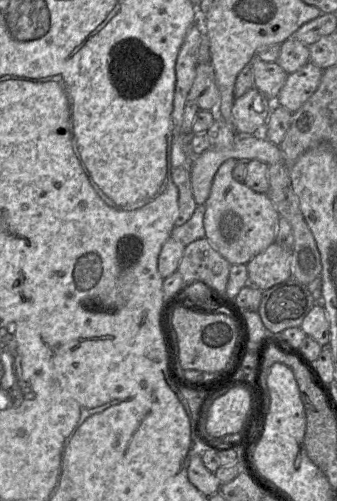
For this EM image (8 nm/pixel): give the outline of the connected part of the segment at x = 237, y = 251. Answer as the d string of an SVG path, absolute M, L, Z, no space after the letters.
M228 159L223 162L214 175L210 194L204 204L205 213L203 226L205 238L213 245L218 253L230 264L249 263L257 254L264 251L275 242L280 215L270 197L266 193L258 193L249 188L245 183L234 179L232 171L237 160Z

